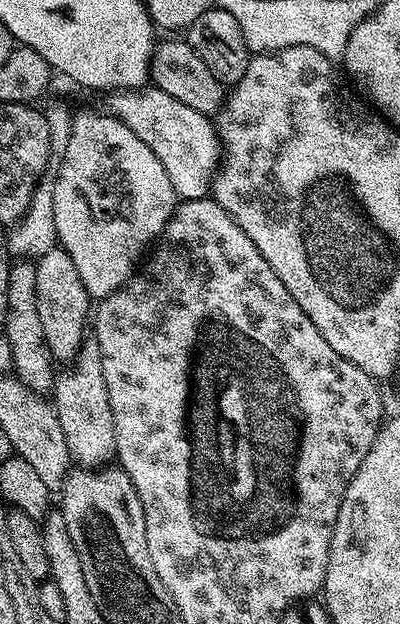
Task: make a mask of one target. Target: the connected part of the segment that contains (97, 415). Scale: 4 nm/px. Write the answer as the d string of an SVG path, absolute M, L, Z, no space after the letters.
M95 338L82 340L76 360L66 368L69 368L66 372L56 373L51 389L51 405L59 418L59 426L63 426L63 438L67 438L67 450L72 463L97 470L108 465L117 454L115 422L111 414L111 402L107 398L107 382L103 382L99 342Z

